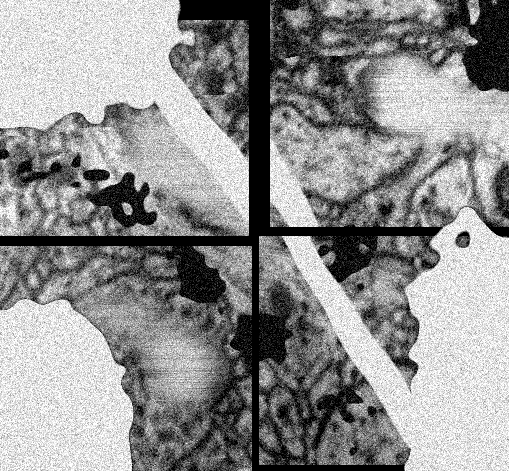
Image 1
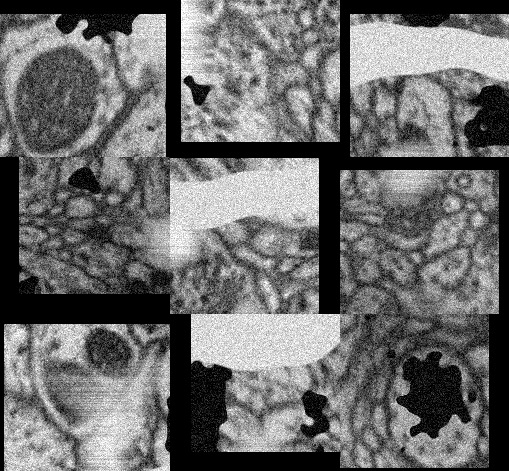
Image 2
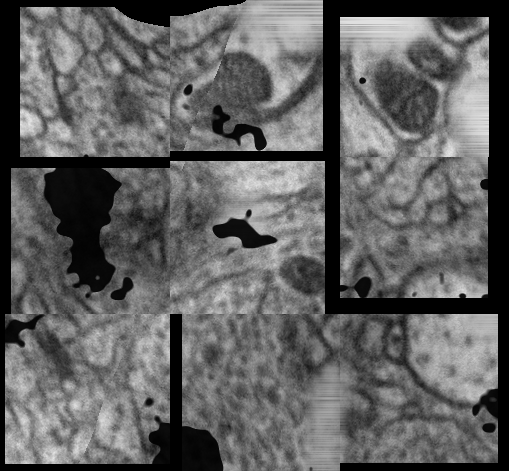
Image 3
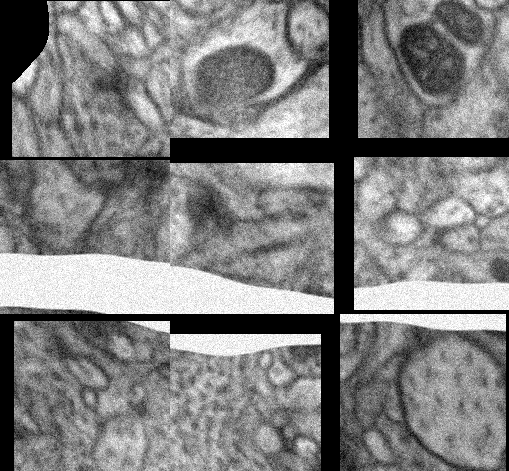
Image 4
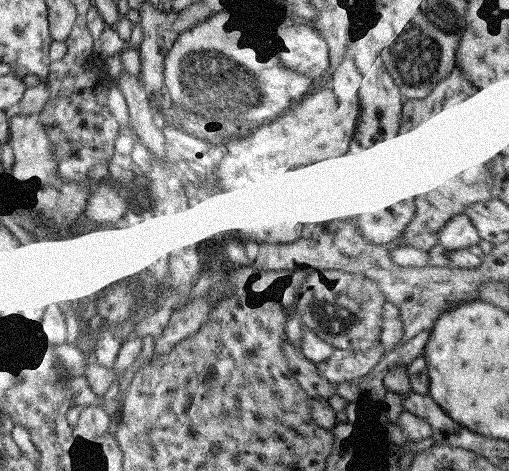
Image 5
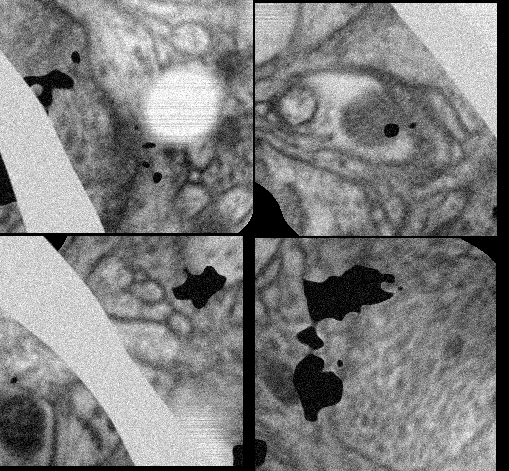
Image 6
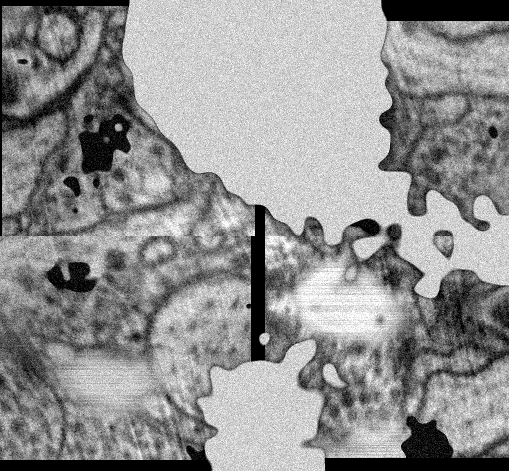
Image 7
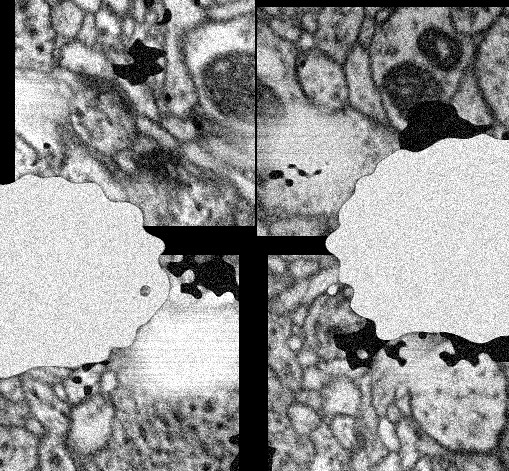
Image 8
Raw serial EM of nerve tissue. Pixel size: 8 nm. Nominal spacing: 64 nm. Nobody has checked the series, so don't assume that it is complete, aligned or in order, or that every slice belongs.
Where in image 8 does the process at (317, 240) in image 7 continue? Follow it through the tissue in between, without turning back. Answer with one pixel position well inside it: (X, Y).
(68, 17)

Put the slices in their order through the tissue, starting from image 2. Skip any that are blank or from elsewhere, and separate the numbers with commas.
2, 8, 4, 5, 3, 6, 1, 7

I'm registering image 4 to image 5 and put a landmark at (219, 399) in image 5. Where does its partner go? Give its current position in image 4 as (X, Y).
(191, 433)

